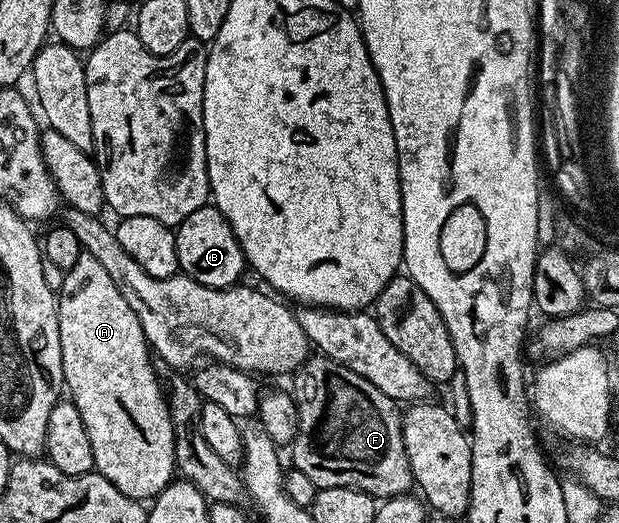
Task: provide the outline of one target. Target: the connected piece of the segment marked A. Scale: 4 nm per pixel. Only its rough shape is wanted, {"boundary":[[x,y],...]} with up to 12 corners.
{"boundary":[[80,254],[56,308],[64,385],[95,470],[151,500],[173,482],[154,355]]}

